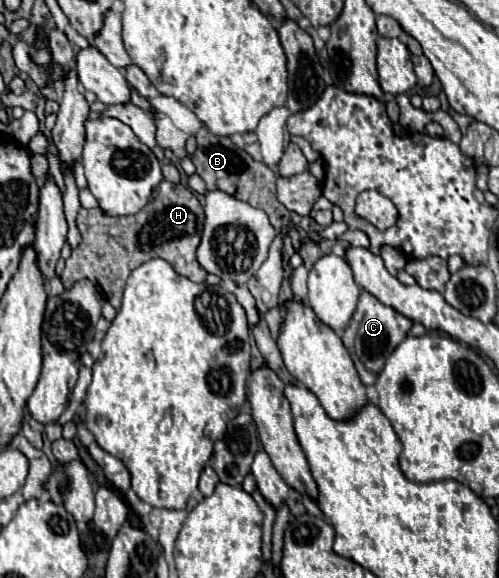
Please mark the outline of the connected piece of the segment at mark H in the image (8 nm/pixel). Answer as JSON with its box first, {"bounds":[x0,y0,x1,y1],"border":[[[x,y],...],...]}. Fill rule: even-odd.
{"bounds":[61,180,207,310],"border":[[[163,180],[157,200],[153,204],[147,204],[133,216],[113,218],[95,208],[81,208],[77,216],[77,228],[81,232],[81,244],[65,260],[61,282],[65,290],[69,290],[69,286],[83,278],[97,280],[97,284],[105,292],[105,298],[115,310],[121,308],[121,294],[127,276],[147,260],[163,258],[177,270],[177,274],[189,278],[191,282],[203,282],[207,276],[195,258],[203,230],[203,206],[183,184]]]}

